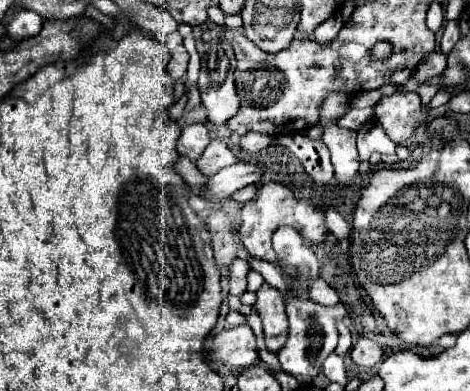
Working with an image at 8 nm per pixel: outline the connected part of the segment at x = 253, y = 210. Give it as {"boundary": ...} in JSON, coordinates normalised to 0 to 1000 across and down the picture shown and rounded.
{"boundary":[[[568,465],[551,481],[551,496],[543,501],[543,512],[530,512],[517,522],[517,532],[509,542],[513,573],[509,573],[504,604],[534,655],[589,675],[589,655],[581,655],[581,634],[577,634],[577,598],[594,578],[619,578],[632,593],[640,593],[649,619],[683,619],[696,598],[696,578],[691,578],[687,558],[691,558],[687,542],[674,537],[670,522],[649,517],[649,512],[632,512],[619,481],[611,481],[594,465]]]}

